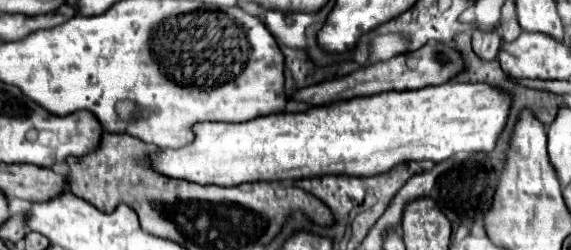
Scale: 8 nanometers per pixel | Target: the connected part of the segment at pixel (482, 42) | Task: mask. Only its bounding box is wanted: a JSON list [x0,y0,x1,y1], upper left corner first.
[472,28,502,60]

